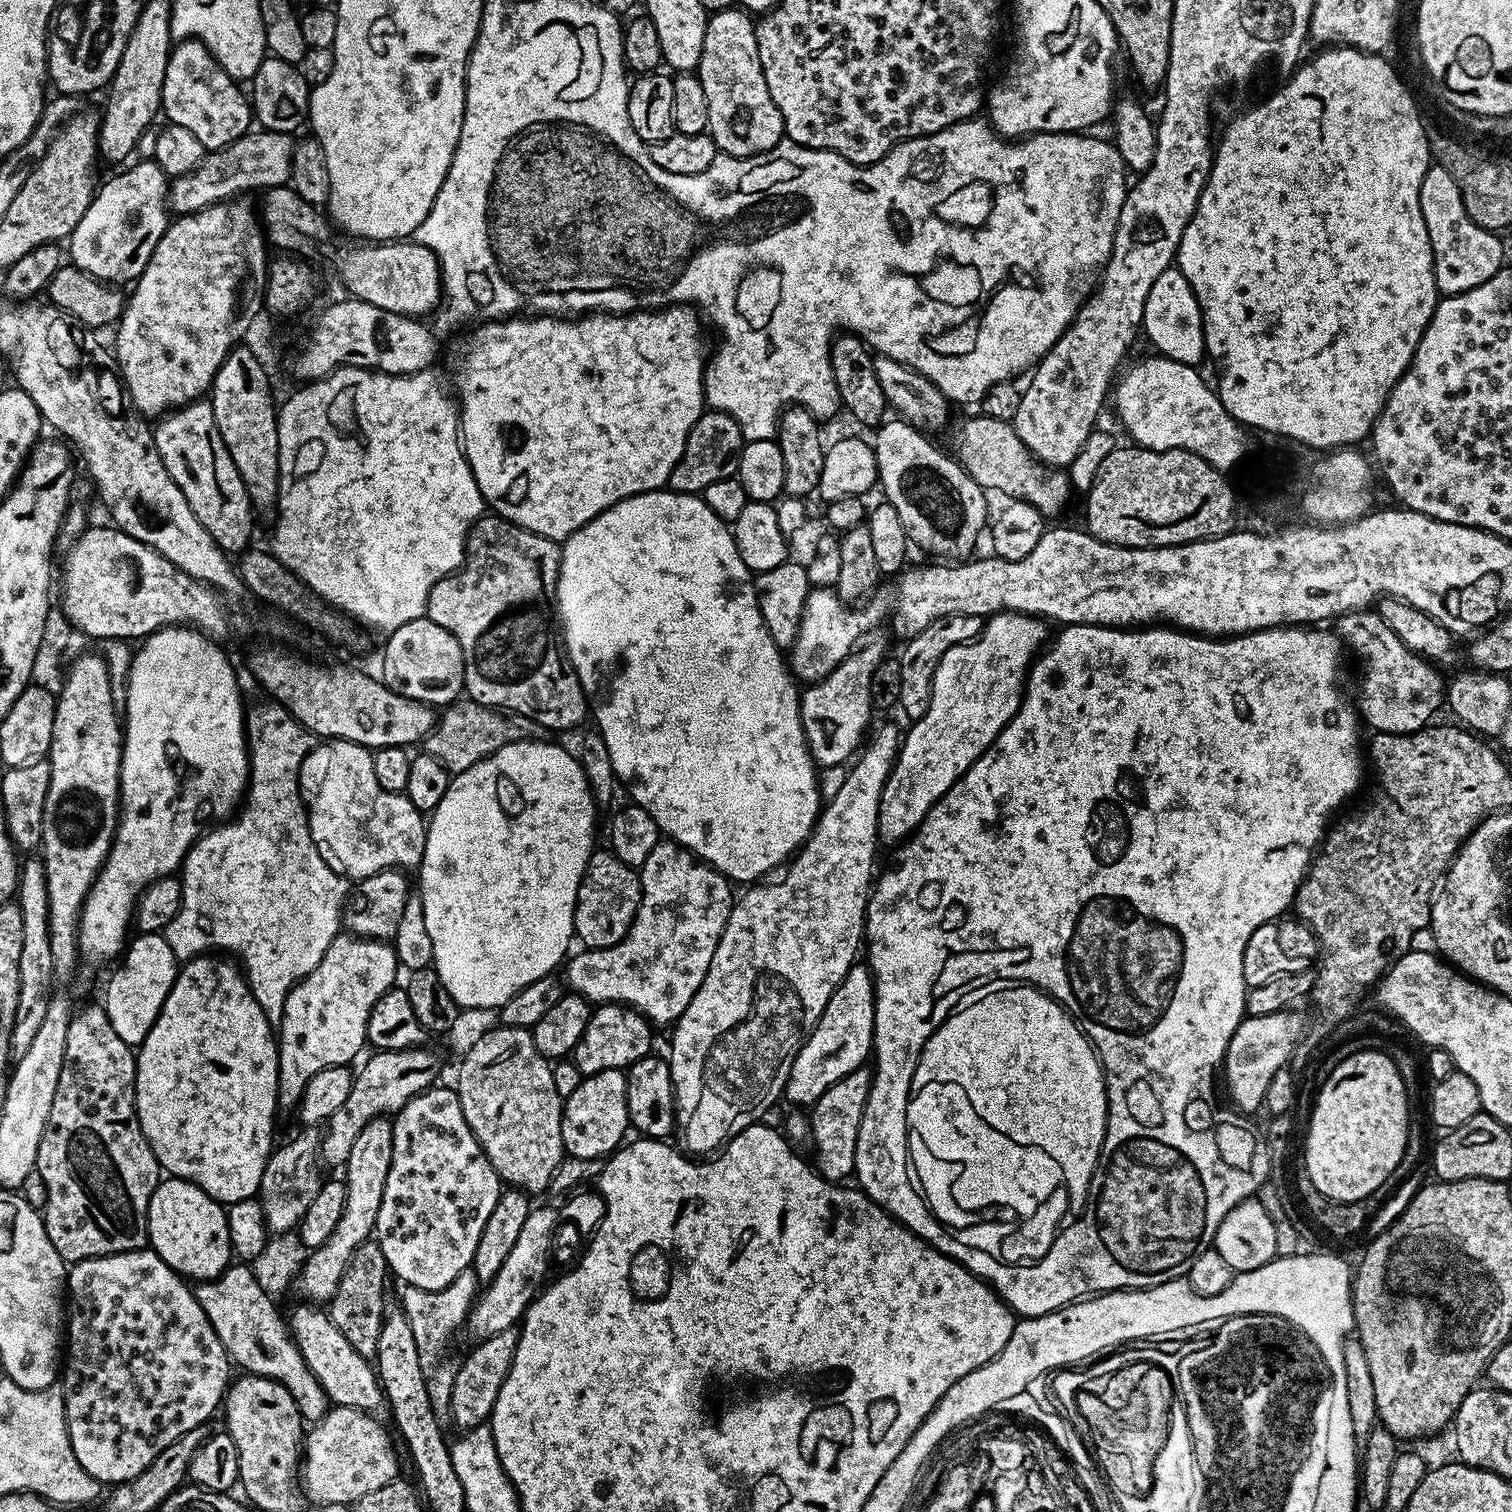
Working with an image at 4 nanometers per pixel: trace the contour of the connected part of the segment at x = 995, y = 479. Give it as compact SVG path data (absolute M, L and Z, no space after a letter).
M983 414L964 421L954 434L955 459L966 469L980 488L998 491L1010 500L1024 500L1034 505L1046 518L1056 515L1068 502L1072 487L1069 475L1058 468L1041 464L1016 432L1013 423Z

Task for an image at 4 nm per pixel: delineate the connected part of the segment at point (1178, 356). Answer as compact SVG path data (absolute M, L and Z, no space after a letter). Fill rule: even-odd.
M1170 267L1158 276L1150 288L1143 308L1142 330L1145 337L1157 347L1161 355L1169 360L1182 362L1184 365L1196 366L1206 356L1204 347L1204 325L1200 303L1189 280L1177 267Z

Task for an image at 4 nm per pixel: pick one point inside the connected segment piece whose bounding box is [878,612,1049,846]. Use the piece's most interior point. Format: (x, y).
(977, 689)

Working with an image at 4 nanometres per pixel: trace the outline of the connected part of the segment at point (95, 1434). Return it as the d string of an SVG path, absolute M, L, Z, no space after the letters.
M141 1250L139 1252L123 1252L113 1256L99 1256L89 1260L75 1261L66 1272L66 1363L62 1368L62 1387L65 1400L65 1420L68 1423L70 1446L73 1447L74 1458L78 1458L82 1470L92 1475L104 1486L115 1486L142 1474L170 1442L182 1438L190 1430L207 1425L212 1415L217 1415L230 1383L228 1368L230 1361L218 1334L214 1334L214 1326L210 1326L210 1318L202 1310L196 1300L196 1293L187 1288L179 1272L168 1265L157 1252Z

